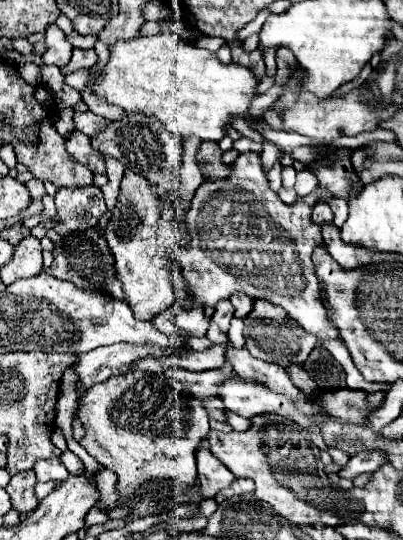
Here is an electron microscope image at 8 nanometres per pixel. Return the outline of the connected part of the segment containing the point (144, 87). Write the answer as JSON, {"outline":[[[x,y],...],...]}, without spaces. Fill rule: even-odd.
{"outline":[[[163,31],[161,35],[117,41],[111,47],[111,59],[99,71],[93,89],[111,105],[117,105],[125,111],[143,111],[145,115],[155,115],[171,133],[183,137],[199,137],[201,141],[219,143],[225,137],[225,127],[231,125],[231,117],[253,119],[251,129],[259,131],[269,143],[285,149],[301,145],[317,147],[319,155],[315,161],[333,165],[335,149],[327,149],[327,143],[311,141],[309,137],[297,135],[295,131],[271,129],[263,113],[257,117],[249,113],[251,101],[261,95],[257,85],[259,79],[251,69],[245,69],[233,61],[227,65],[219,63],[215,53],[197,49],[195,45],[181,41],[171,31]]]}

